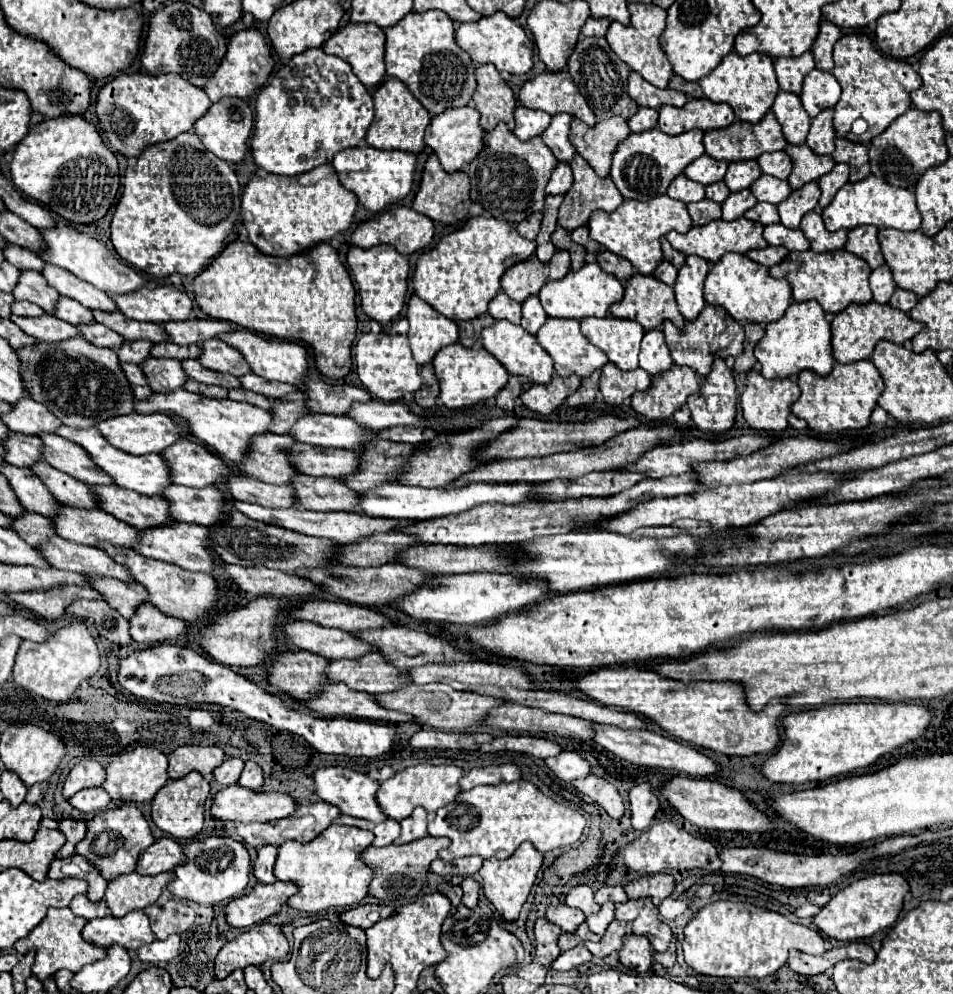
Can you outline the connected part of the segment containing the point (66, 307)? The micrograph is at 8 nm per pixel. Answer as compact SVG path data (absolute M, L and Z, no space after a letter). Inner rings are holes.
M61 297L57 307L55 307L55 315L71 325L91 325L95 323L95 317L89 309L85 309L81 303L75 303L73 299L65 299Z

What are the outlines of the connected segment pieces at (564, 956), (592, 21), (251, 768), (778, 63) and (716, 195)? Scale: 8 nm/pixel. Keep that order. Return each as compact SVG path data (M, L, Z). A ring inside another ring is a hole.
M579 945L579 947L573 947L573 949L569 949L569 951L563 951L563 953L553 961L553 969L555 969L555 971L569 971L569 969L581 965L581 963L591 961L591 957L593 957L593 955L591 955L583 945Z
M589 17L589 19L585 21L581 33L583 33L583 35L597 35L597 37L603 37L605 31L607 31L607 27L609 27L609 23L611 23L611 21L609 21L607 17L605 17L605 19Z
M245 761L245 769L239 777L239 785L247 789L259 789L263 785L263 771L255 761Z
M811 51L799 57L777 57L775 59L775 73L777 73L779 87L789 93L797 93L797 95L801 93L801 83L811 69L815 69Z
M715 181L715 183L705 187L705 195L707 195L707 199L723 203L727 199L727 195L729 195L729 189L727 189L727 185L723 181Z

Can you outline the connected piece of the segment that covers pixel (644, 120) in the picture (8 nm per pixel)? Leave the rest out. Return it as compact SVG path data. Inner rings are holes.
M639 107L637 113L629 119L629 129L635 131L645 131L653 129L657 125L657 111L651 107Z

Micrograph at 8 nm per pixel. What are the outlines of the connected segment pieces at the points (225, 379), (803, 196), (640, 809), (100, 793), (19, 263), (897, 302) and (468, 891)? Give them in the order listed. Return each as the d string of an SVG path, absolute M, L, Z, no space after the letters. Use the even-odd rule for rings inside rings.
M185 359L183 369L187 371L187 375L191 379L205 383L205 385L219 385L219 387L227 387L227 389L239 389L241 387L241 383L235 375L225 375L225 373L205 369L197 359Z
M815 181L803 185L801 189L791 191L791 195L777 205L779 215L781 215L781 223L785 227L799 227L801 217L817 207L819 195L821 195L821 191Z
M639 783L629 793L631 825L635 829L647 829L659 811L659 795L651 783Z
M101 787L99 789L83 789L83 791L75 793L69 799L69 803L75 809L79 809L79 811L91 813L91 811L103 811L103 809L107 809L109 803L111 803L111 797Z
M7 245L7 247L3 249L3 253L7 255L7 261L13 263L13 265L15 265L17 269L21 269L21 271L33 269L33 271L41 273L43 267L45 267L45 261L43 261L37 253L31 253L29 249L23 249L23 247L19 247L19 245Z
M897 287L889 303L891 303L893 307L909 313L909 311L915 307L915 303L917 303L917 295L911 293L911 291L907 291L907 289L899 289L899 287Z
M465 877L463 879L463 883L461 883L461 887L463 887L463 905L467 905L467 907L473 907L473 905L477 905L477 895L479 895L479 883L473 879L473 877Z

